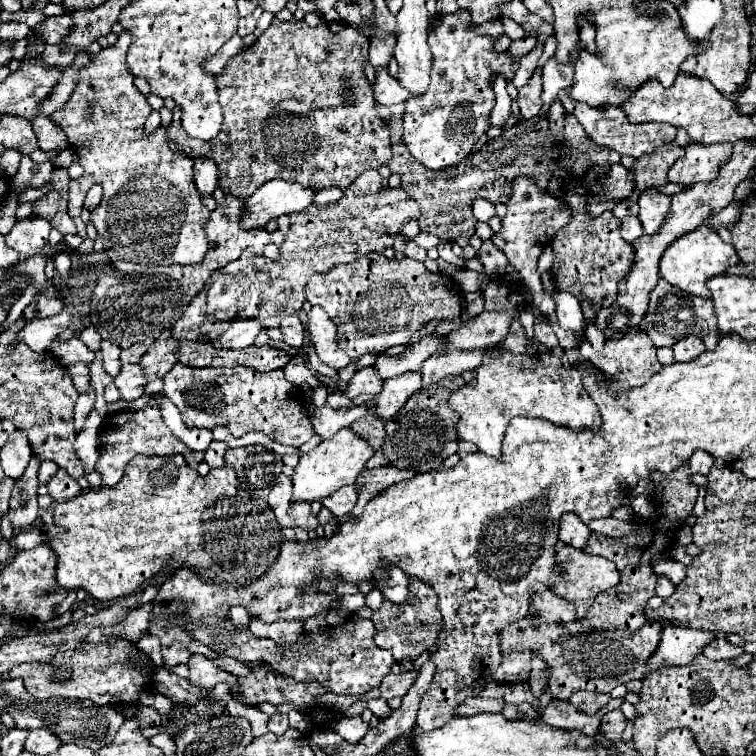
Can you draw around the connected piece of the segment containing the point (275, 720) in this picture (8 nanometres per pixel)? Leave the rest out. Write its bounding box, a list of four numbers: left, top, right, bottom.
[268,713,288,735]

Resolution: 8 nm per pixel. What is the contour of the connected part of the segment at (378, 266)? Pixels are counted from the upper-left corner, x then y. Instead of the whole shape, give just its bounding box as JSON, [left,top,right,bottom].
[306,253,462,361]

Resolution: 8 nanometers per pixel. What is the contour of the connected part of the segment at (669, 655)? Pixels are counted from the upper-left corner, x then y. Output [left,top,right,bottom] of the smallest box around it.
[648,623,714,671]

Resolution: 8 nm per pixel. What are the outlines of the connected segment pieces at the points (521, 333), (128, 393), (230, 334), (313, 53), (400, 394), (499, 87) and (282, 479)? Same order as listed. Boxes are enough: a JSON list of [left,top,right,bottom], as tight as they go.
[[504,317,528,353],[114,363,148,401],[212,321,258,349],[168,19,392,199],[376,373,422,419],[490,77,512,125],[268,473,292,517]]

